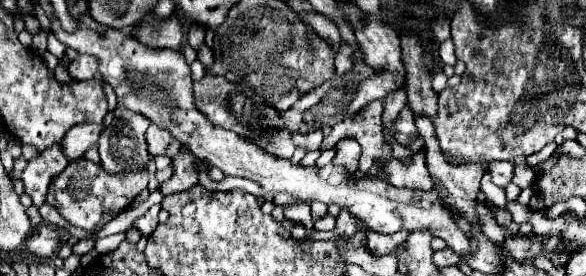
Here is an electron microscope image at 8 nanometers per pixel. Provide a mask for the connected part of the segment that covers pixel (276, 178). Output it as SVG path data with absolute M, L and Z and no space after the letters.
M54 17L52 33L66 47L76 49L78 53L88 53L98 57L100 61L98 69L104 81L112 85L120 105L144 115L146 119L156 123L160 129L170 131L172 137L176 137L182 145L186 145L198 157L204 157L208 163L218 167L224 175L252 179L264 191L274 191L274 193L288 191L304 203L322 201L326 205L336 203L340 207L348 207L350 213L354 213L360 221L366 223L366 227L378 233L394 233L400 229L418 231L428 227L432 235L442 237L448 243L448 247L454 249L460 257L468 259L468 255L472 255L470 239L464 237L464 233L456 227L456 221L452 219L452 211L444 211L444 207L440 207L440 199L436 191L396 189L380 179L366 179L366 177L362 181L352 181L344 167L336 167L332 163L328 163L322 169L292 165L288 159L280 159L270 153L264 153L260 147L256 147L254 143L248 143L246 139L238 137L232 131L214 127L194 105L190 67L184 61L184 55L180 51L170 51L170 49L156 51L152 47L144 47L136 37L128 35L126 31L104 27L96 23L92 17L82 17L76 33L66 33Z

